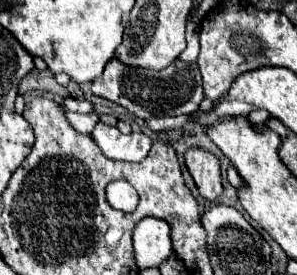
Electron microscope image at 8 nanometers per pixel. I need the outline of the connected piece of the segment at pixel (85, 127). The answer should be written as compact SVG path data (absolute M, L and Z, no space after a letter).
M65 111L65 115L67 115L69 123L71 123L79 133L83 133L83 135L91 135L95 123L99 121L99 115L95 115L95 113L77 115L77 113L67 113L67 111Z

